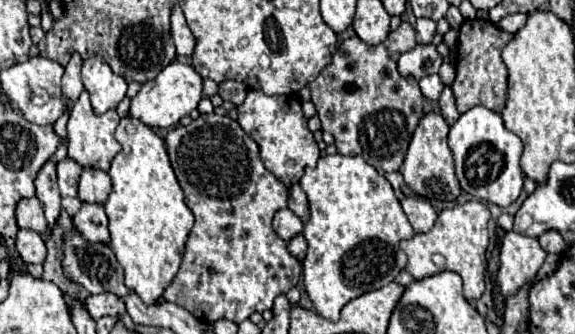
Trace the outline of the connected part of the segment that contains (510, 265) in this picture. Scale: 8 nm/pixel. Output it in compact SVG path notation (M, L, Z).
M514 230L506 232L500 246L500 270L498 270L498 286L504 298L514 296L518 288L530 282L544 264L544 258L546 252L542 250L536 238L516 234Z

